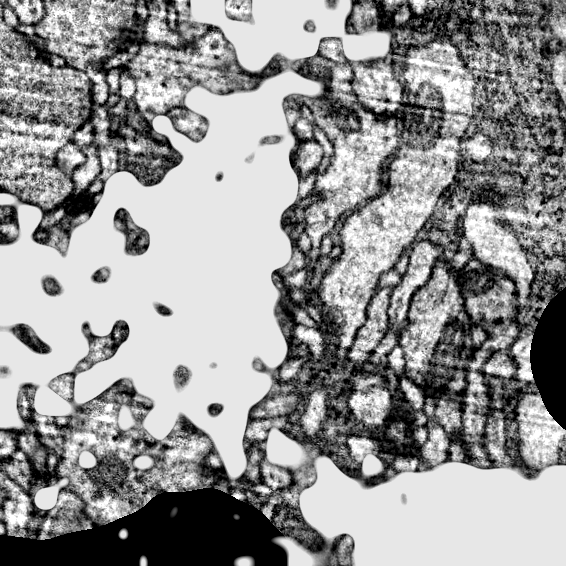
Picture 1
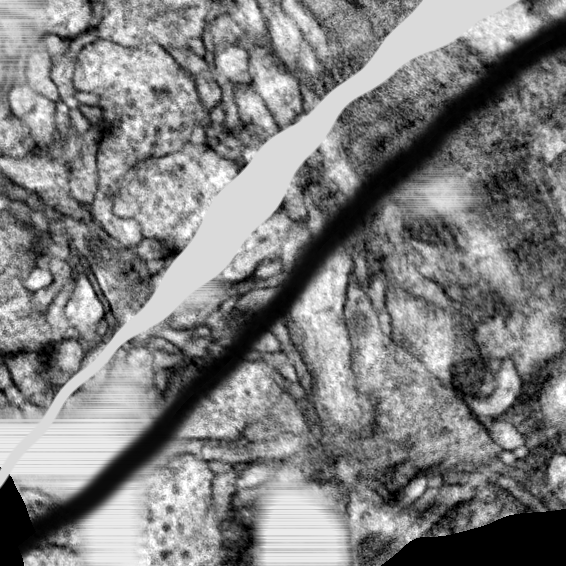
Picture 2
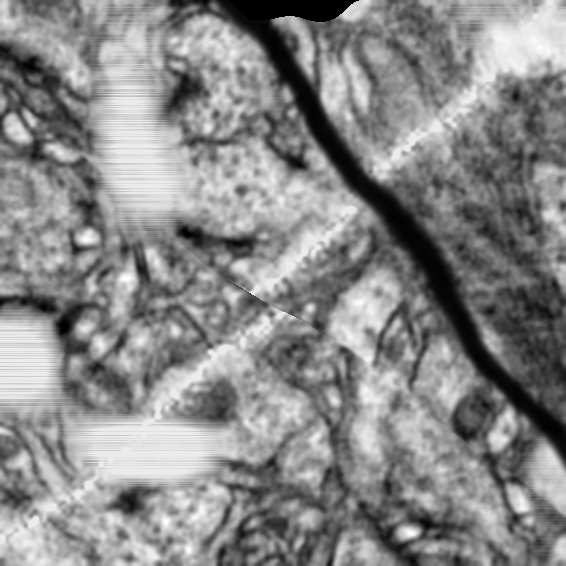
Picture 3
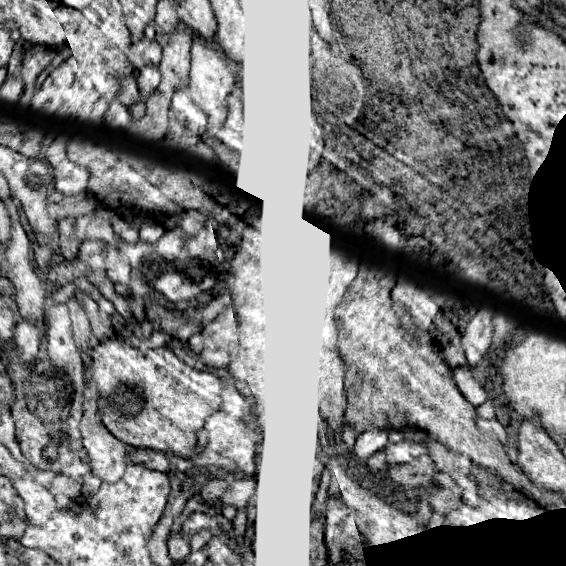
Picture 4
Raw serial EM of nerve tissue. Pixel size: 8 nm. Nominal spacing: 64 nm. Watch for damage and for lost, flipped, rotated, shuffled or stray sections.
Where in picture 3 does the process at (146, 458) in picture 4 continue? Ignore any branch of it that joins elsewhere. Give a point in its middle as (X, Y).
(235, 476)

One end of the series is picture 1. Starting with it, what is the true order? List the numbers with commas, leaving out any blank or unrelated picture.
1, 2, 3, 4

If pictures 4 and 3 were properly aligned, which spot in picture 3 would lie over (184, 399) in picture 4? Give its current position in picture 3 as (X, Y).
(270, 412)

